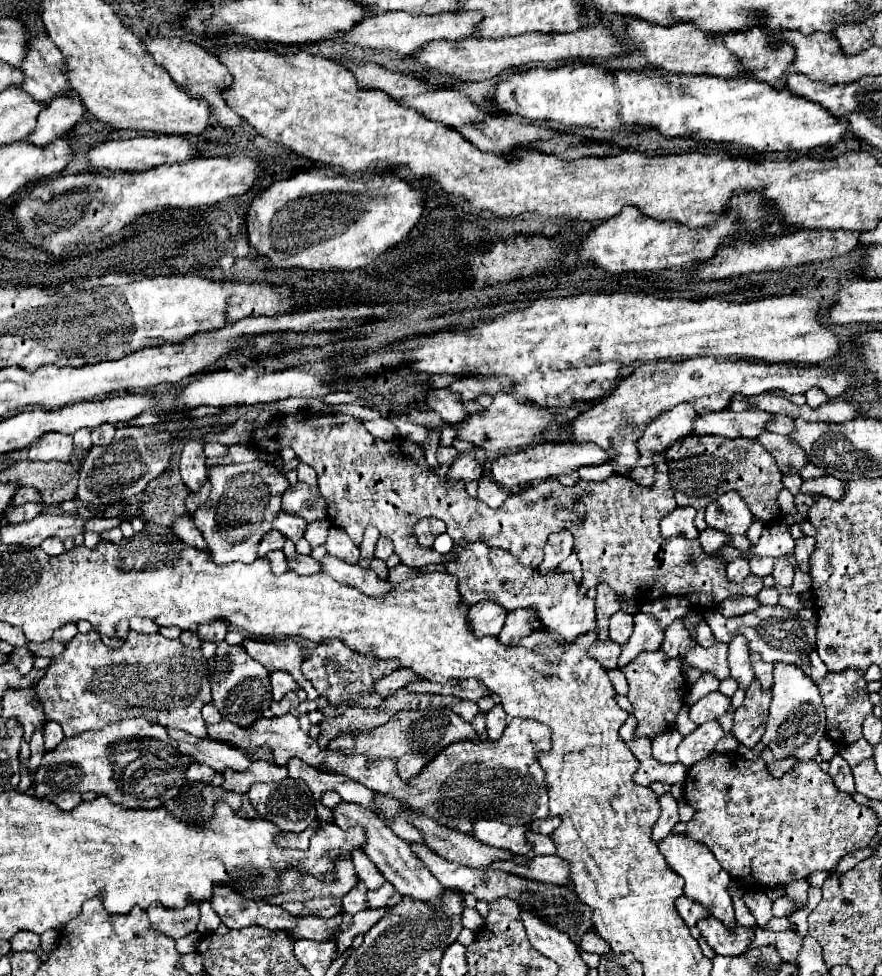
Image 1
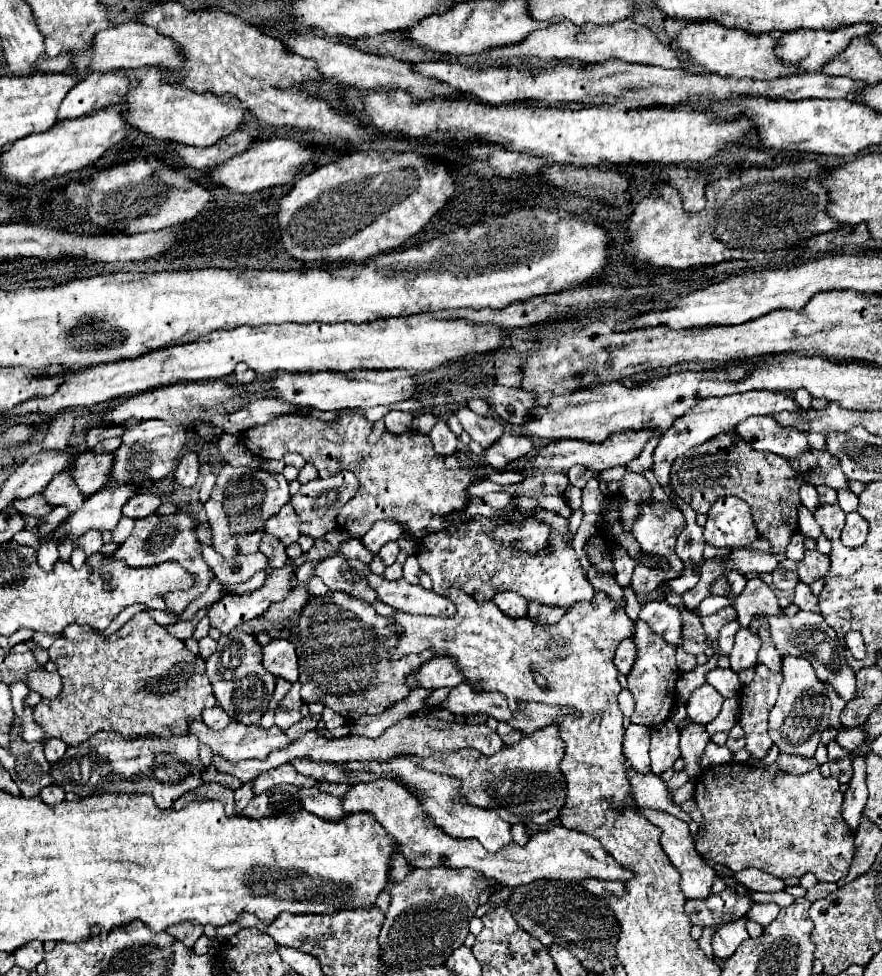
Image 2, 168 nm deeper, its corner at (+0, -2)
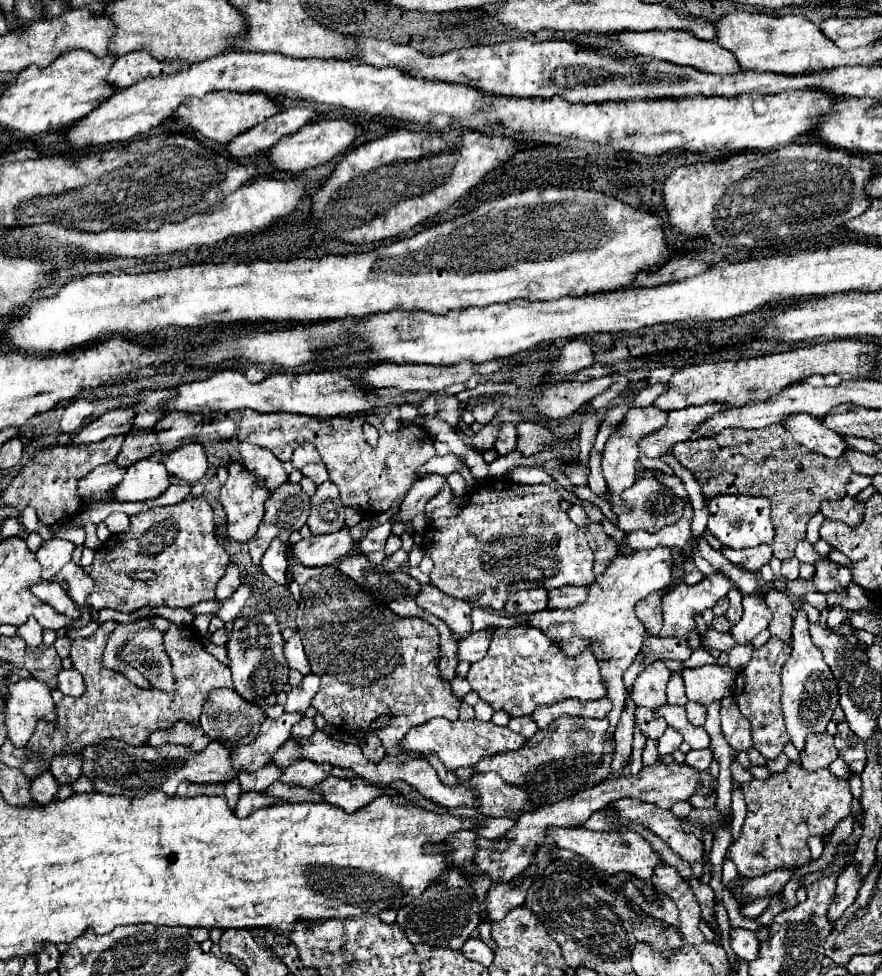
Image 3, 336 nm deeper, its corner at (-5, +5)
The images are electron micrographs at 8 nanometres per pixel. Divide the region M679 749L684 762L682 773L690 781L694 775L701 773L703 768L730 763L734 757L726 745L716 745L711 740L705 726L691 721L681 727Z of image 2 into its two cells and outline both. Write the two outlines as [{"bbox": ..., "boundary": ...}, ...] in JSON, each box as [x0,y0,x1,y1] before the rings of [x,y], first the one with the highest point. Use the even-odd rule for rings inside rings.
[{"bbox":[680,721,711,781],"boundary":[[[689,721],[680,730],[680,744],[682,761],[684,762],[684,770],[682,771],[690,781],[694,775],[702,772],[701,759],[702,753],[706,749],[706,745],[710,743],[711,736],[707,733],[705,726],[699,723]]]},{"bbox":[700,740,734,768],"boundary":[[[711,740],[706,746],[700,761],[702,768],[714,767],[714,765],[724,765],[733,761],[734,754],[731,753],[726,745],[716,745],[714,741]]]}]

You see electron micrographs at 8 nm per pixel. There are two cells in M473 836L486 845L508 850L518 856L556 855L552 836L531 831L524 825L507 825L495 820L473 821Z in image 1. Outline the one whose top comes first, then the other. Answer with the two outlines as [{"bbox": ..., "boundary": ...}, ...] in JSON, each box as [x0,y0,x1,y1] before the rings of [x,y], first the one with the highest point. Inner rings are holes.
[{"bbox":[473,820,533,856],"boundary":[[[495,820],[473,821],[473,836],[486,845],[508,850],[518,856],[533,856],[532,846],[526,837],[527,826],[507,825]]]},{"bbox":[526,827,556,856],"boundary":[[[528,827],[526,837],[532,846],[533,856],[556,855],[556,844],[554,844],[552,836],[536,833]]]}]

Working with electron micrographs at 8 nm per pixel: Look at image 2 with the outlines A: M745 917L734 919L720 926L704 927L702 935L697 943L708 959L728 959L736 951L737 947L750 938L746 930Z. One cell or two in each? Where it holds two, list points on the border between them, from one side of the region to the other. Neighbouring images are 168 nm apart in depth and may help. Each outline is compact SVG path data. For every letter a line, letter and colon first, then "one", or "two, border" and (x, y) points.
A: two, border (717, 926), (711, 935), (710, 944), (714, 955)

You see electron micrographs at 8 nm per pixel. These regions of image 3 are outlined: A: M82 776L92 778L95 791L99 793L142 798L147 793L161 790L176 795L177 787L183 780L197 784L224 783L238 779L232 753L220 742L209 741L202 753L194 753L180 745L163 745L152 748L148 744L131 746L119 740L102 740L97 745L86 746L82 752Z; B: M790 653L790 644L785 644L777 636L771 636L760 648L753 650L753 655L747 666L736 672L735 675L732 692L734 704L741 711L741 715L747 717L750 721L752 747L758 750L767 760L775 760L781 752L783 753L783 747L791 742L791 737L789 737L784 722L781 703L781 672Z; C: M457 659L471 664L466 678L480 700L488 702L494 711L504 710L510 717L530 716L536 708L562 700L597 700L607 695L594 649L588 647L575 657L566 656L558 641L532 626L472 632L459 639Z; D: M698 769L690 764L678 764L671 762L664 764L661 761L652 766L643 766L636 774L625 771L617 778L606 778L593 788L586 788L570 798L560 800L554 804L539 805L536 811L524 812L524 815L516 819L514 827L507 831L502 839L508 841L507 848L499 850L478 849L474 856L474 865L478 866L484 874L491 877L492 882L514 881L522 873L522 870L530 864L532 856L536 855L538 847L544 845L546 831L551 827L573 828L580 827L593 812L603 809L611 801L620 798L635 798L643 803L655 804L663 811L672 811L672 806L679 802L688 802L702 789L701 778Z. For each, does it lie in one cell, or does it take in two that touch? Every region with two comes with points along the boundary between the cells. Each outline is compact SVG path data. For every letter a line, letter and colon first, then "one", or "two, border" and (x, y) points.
A: one
B: one
C: two, border (492, 631), (486, 653), (481, 659), (471, 665)
D: one

